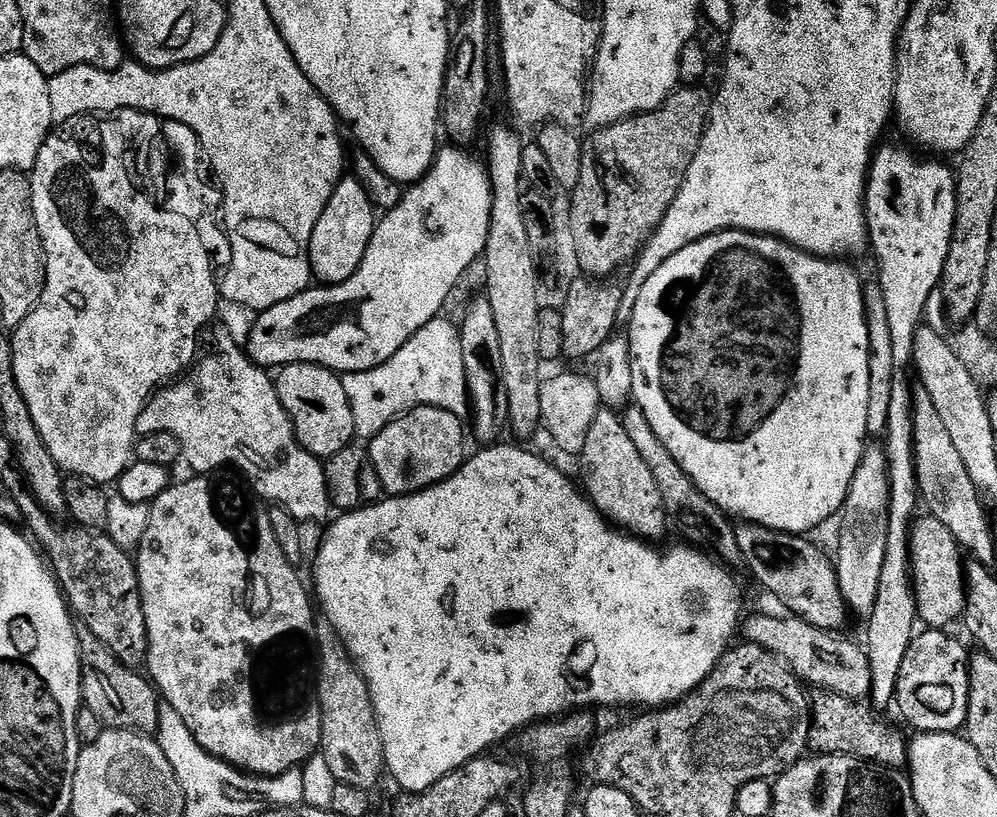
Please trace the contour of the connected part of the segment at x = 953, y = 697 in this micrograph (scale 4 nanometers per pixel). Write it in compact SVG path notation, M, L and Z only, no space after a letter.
M924 630L913 635L910 646L906 650L906 658L902 658L902 670L896 683L895 703L900 704L900 712L913 724L917 733L951 732L959 733L968 723L968 661L969 649L964 649L958 641L944 630Z

